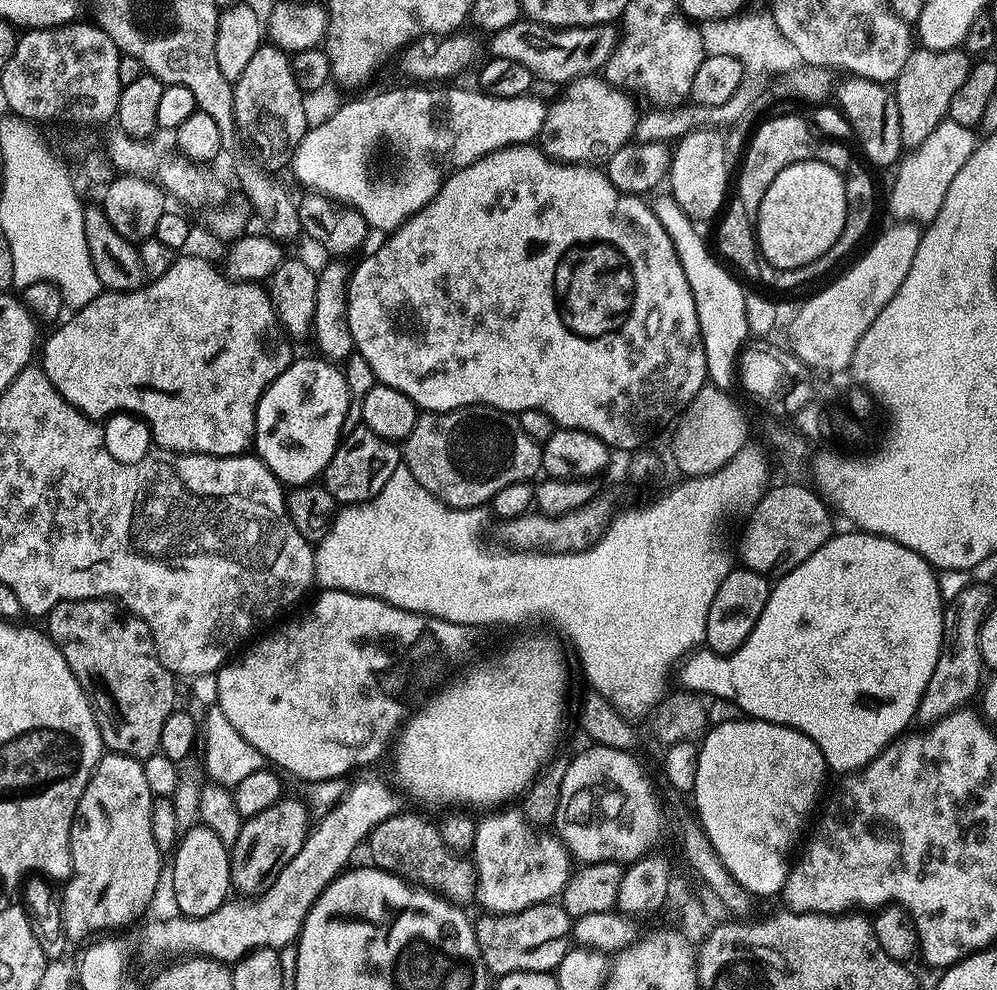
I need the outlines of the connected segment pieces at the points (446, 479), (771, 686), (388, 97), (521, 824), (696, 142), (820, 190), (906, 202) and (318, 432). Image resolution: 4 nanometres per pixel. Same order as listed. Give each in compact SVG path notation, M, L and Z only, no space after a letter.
M471 404L465 408L455 408L449 412L425 412L421 411L417 415L414 422L414 430L410 430L408 439L402 444L402 463L408 467L410 474L414 474L414 478L418 478L418 482L426 490L430 490L430 494L434 494L447 504L450 508L478 508L487 505L494 498L494 494L498 494L498 490L503 490L504 487L510 486L514 482L522 482L523 480L531 481L532 475L537 471L541 471L542 465L540 462L541 445L536 443L534 438L530 438L530 434L526 434L526 430L522 430L520 425L520 417L515 412L507 412L506 410L498 410L489 404Z
M851 530L841 534L833 534L806 562L802 562L794 570L779 577L771 585L768 601L762 610L762 618L758 618L758 626L750 630L750 638L744 645L728 656L720 656L716 652L696 650L683 661L679 669L680 680L685 689L697 694L709 692L709 697L717 700L732 700L740 708L745 717L754 720L765 720L771 724L781 724L787 728L796 728L805 732L822 750L825 765L839 774L858 772L865 768L882 749L887 748L909 727L908 723L916 720L918 702L922 702L922 694L926 690L926 682L930 682L930 674L934 674L934 666L938 666L938 654L942 646L944 633L945 597L940 597L940 584L936 581L937 573L914 550L906 550L885 536L874 536L870 532Z
M412 86L416 88L392 88L389 92L380 92L377 96L364 96L361 100L352 100L349 104L344 104L340 109L337 110L333 116L328 116L324 121L321 122L320 125L309 127L307 134L302 138L302 142L296 148L295 156L291 157L290 160L290 172L293 172L294 175L297 176L298 179L301 180L302 183L305 184L305 189L315 190L317 192L322 192L327 196L331 196L333 199L339 200L341 203L349 204L352 208L357 208L362 214L362 218L366 218L366 222L368 223L369 229L376 230L376 228L381 228L384 231L384 234L391 234L396 231L397 228L400 227L401 224L405 224L407 220L410 219L412 215L415 214L418 210L422 210L424 207L428 205L428 203L436 197L438 194L438 190L444 185L444 181L448 179L449 176L452 175L453 172L458 168L465 168L466 166L470 166L475 160L478 158L482 158L483 156L487 156L489 152L496 152L499 148L508 148L512 144L526 144L532 141L535 141L537 137L539 137L540 131L543 128L544 115L546 111L545 101L542 102L540 100L535 100L535 95L529 94L527 96L519 96L518 98L494 98L493 96L487 96L485 92L479 90L473 90L471 92L468 88L448 88L452 86Z
M496 810L476 826L474 846L470 853L476 866L476 891L479 903L484 903L489 913L510 914L521 912L535 904L547 904L555 901L563 892L570 875L568 860L570 853L555 835L535 836L533 827L525 820L523 811L504 812L508 810Z
M711 127L699 128L686 133L678 140L672 153L672 171L670 173L671 196L678 206L686 210L691 220L703 222L713 216L721 215L725 207L724 195L730 192L730 176L728 180L728 152L724 149L724 140L719 131Z
M814 160L787 165L771 182L754 217L759 255L774 267L806 266L834 246L844 222L846 184L842 173Z
M946 118L931 132L926 142L911 149L899 161L895 169L896 181L888 192L888 208L896 215L895 219L917 226L931 224L938 210L942 210L942 202L946 202L946 190L950 190L950 182L954 182L958 170L966 166L966 158L970 158L977 143L978 136L973 129L958 126L958 122Z
M293 359L256 407L255 455L284 486L306 485L323 477L346 431L349 395L344 373L327 359L315 359Z

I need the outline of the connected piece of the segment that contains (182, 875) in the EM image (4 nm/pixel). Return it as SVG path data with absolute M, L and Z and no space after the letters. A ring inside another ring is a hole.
M203 826L187 829L181 835L172 862L172 892L176 895L175 911L182 916L205 916L214 914L229 899L232 888L230 848Z

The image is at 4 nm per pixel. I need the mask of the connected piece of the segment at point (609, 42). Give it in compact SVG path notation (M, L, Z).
M522 18L514 22L514 26L506 26L506 30L491 33L487 55L522 62L537 81L549 80L557 86L565 86L580 76L599 73L616 48L617 39L615 23L591 24L588 28L549 28L547 24Z

